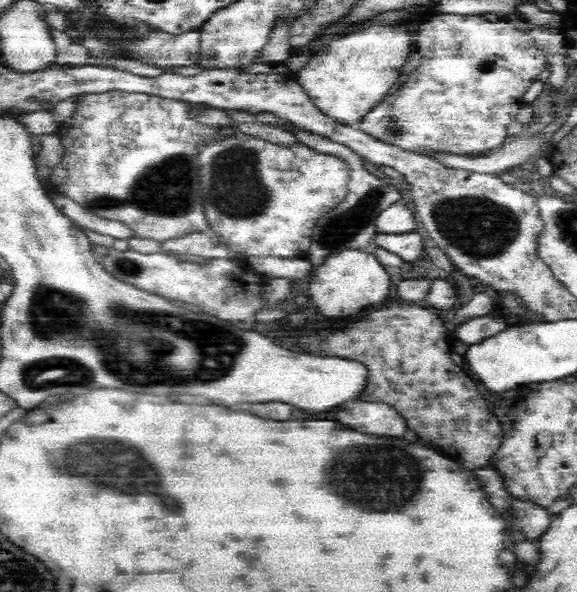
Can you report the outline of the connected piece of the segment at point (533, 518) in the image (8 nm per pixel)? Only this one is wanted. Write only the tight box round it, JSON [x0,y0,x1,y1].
[511,498,554,541]

